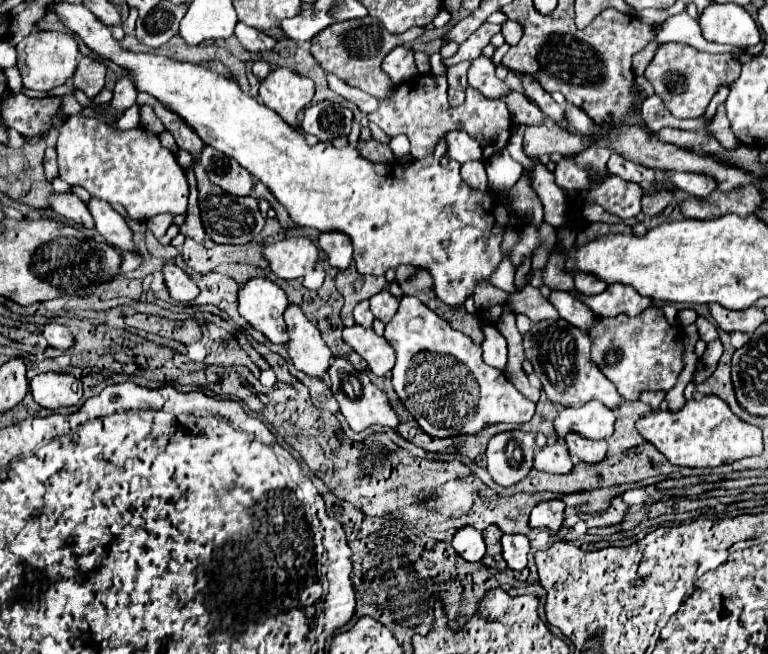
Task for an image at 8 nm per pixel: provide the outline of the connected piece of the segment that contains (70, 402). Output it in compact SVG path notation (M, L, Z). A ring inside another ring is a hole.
M46 372L30 382L34 400L48 410L76 406L82 398L82 382L70 374Z

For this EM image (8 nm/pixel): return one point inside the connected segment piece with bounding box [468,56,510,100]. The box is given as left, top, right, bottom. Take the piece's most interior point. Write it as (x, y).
(481, 76)

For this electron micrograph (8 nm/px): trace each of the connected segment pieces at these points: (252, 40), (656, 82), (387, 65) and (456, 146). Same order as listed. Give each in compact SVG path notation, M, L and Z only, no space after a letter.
M242 22L236 24L236 38L240 40L240 44L248 50L248 52L266 52L274 48L274 40L270 36L266 36L264 32L258 32L252 26L246 26Z
M668 42L656 52L654 60L650 62L644 74L652 82L656 94L664 100L672 116L700 118L706 112L718 86L734 82L738 78L738 72L740 72L740 62L732 58L732 54L710 54L710 52L700 52L688 44Z
M396 46L384 60L382 70L390 76L394 84L402 84L418 74L418 68L414 64L414 52L406 46Z
M450 132L450 134L446 134L446 142L448 142L446 160L454 158L460 164L464 164L468 160L484 160L482 144L478 144L466 132Z

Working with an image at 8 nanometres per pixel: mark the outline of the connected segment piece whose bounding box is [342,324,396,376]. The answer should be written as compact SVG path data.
M358 324L344 328L342 330L342 340L354 350L358 352L368 368L376 374L376 376L388 376L394 368L396 356L390 344L386 344L386 340L382 336L378 336L372 328L362 328Z

